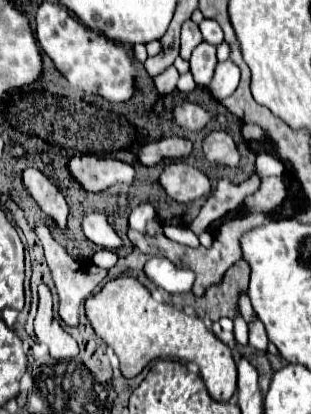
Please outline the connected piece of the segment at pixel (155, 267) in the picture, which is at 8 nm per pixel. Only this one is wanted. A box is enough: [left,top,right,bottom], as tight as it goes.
[143,256,195,294]

